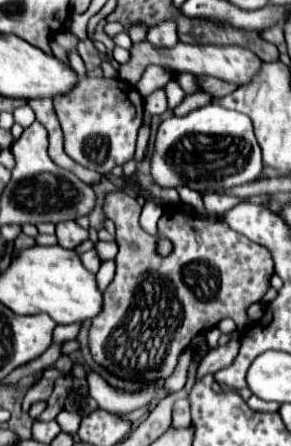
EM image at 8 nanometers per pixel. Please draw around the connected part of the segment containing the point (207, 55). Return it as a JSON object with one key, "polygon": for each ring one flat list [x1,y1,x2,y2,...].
{"polygon":[[142,41,140,45,132,45,130,53,132,53,130,61,120,65,120,69,118,69,120,79,126,79,130,85,136,85,142,71,146,69,144,65,150,65,150,63,166,65,166,67,170,67,174,71,180,71,180,73,188,71,188,73,194,73,194,75,210,75,210,77,230,81,230,83,236,83,236,85,250,83,252,77,262,67,262,59,252,49,240,47,240,45,206,45,206,47,196,45,196,47,192,47,192,45,186,45,186,43,178,43,172,49,154,49,150,43]]}

